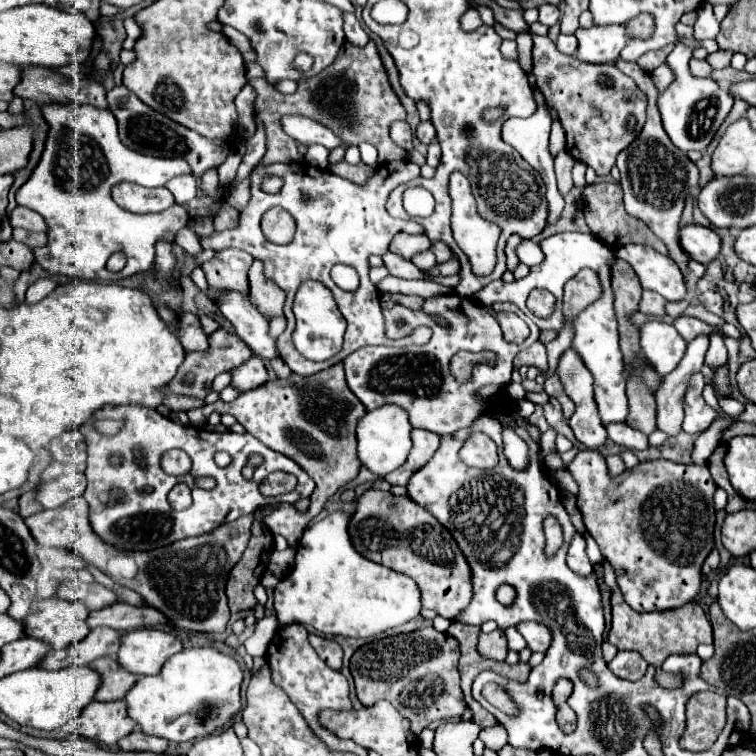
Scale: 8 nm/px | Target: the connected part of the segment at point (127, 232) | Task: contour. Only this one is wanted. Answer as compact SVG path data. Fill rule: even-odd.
M66 104L66 106L42 106L42 116L48 124L48 136L46 136L46 146L44 146L44 152L42 152L42 158L38 162L38 166L34 168L34 172L30 174L30 178L26 180L26 184L16 192L16 202L26 206L26 208L32 208L34 212L38 212L46 224L48 224L48 244L44 248L36 248L34 254L36 254L36 262L50 274L64 274L64 276L70 276L70 278L78 278L78 280L106 280L106 282L118 282L118 280L124 280L124 278L130 278L130 276L136 276L136 274L144 274L146 270L150 270L154 266L154 258L156 258L156 242L158 240L164 240L164 242L174 242L174 236L180 228L184 228L188 224L188 216L182 216L182 210L176 212L176 210L166 210L166 212L160 212L160 214L132 214L132 212L126 212L124 208L120 208L112 196L110 196L110 190L114 184L118 182L136 182L140 186L164 186L168 180L172 180L174 176L180 176L180 174L186 174L186 172L192 172L190 166L180 160L180 158L156 158L156 156L144 156L144 154L138 154L134 150L128 150L118 135L117 121L114 114L110 114L108 110L102 110L102 108L96 108L96 106L90 106L90 104ZM114 252L124 252L126 256L126 266L120 270L120 272L108 272L106 270L106 262L108 258L114 254Z

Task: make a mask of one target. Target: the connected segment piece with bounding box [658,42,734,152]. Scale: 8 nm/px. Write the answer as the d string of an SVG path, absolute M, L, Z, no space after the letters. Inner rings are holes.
M682 42L674 46L674 50L668 54L666 62L676 74L676 80L658 96L658 112L662 118L662 126L666 134L670 136L672 144L680 148L682 152L688 150L700 150L704 152L710 140L714 138L716 130L720 128L722 120L728 116L734 98L728 90L720 90L720 86L712 78L694 78L688 72L688 60L690 60L690 48Z

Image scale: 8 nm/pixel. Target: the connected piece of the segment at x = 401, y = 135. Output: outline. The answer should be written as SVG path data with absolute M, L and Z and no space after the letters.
M394 122L390 128L390 138L404 150L412 150L412 130L406 122Z

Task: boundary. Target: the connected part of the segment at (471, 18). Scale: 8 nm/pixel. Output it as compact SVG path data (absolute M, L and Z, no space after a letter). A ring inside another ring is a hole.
M468 8L464 12L464 16L460 18L460 24L462 24L462 30L470 32L470 30L476 30L478 26L482 26L482 20L480 20L480 14L476 8Z

